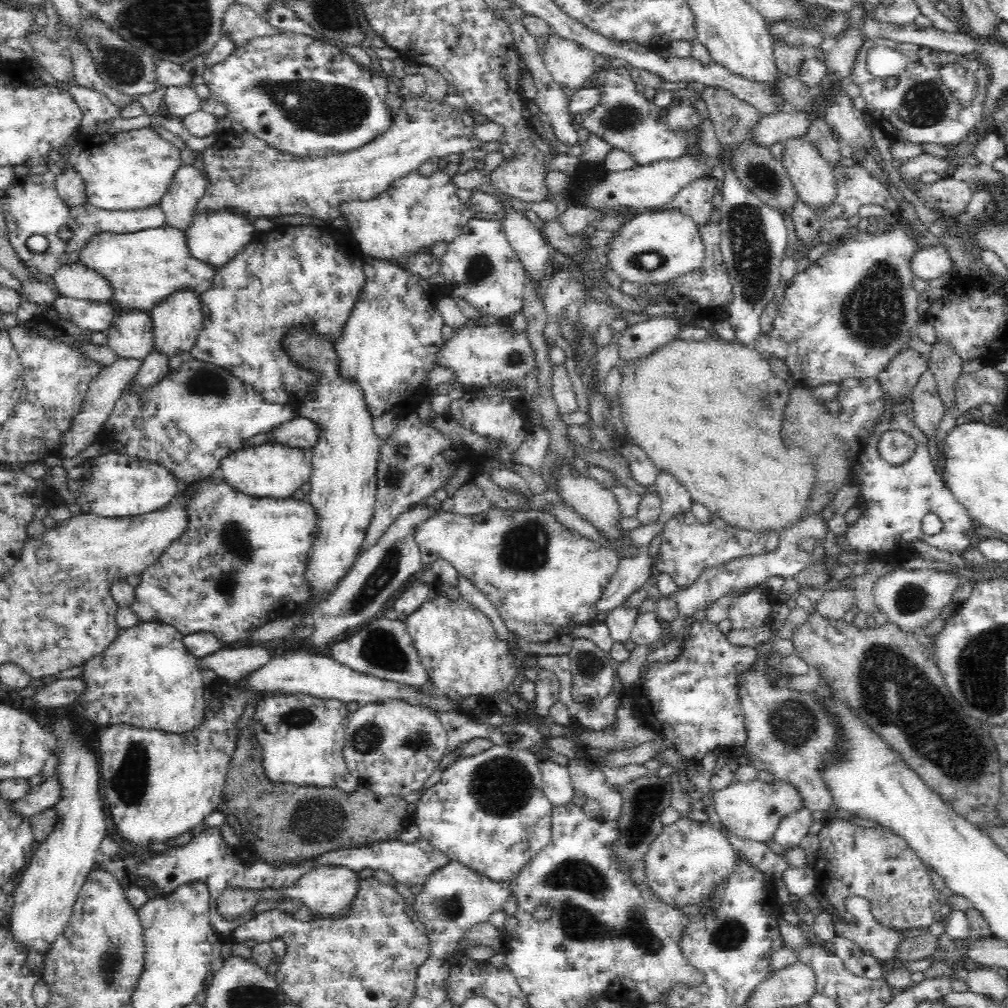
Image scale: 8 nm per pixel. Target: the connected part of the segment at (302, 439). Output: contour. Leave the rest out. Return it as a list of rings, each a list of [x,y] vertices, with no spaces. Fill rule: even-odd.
[[[296,416],[288,422],[275,426],[267,436],[269,439],[280,441],[283,445],[312,449],[320,440],[320,427],[312,419]]]

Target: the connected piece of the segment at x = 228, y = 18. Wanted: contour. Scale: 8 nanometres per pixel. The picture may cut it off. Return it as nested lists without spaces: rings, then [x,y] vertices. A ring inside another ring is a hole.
[[[236,2],[229,6],[223,16],[222,32],[232,37],[237,49],[243,48],[254,38],[282,34],[248,6]]]

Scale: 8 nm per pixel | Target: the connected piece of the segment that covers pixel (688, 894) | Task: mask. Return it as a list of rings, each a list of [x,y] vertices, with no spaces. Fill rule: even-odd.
[[[682,817],[674,823],[664,825],[662,834],[650,844],[648,855],[644,858],[646,880],[644,885],[654,889],[656,895],[672,905],[674,908],[700,904],[707,898],[707,894],[714,885],[728,876],[734,870],[738,852],[732,847],[727,837],[720,831],[717,824],[713,822],[692,821]]]

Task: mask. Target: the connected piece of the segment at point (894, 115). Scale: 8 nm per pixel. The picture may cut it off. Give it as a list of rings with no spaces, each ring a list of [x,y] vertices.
[[[936,49],[930,54],[932,56],[918,56],[914,50],[906,50],[906,70],[898,75],[896,86],[888,88],[885,79],[870,74],[867,69],[867,53],[860,52],[856,57],[856,66],[847,80],[859,86],[862,98],[866,100],[864,111],[874,118],[876,126],[890,140],[906,139],[914,144],[939,144],[951,148],[965,140],[971,134],[972,127],[982,119],[988,89],[976,90],[976,98],[966,108],[956,104],[951,92],[943,85],[939,68],[945,62],[962,62],[966,57],[955,54],[940,56],[944,52],[936,52]]]

